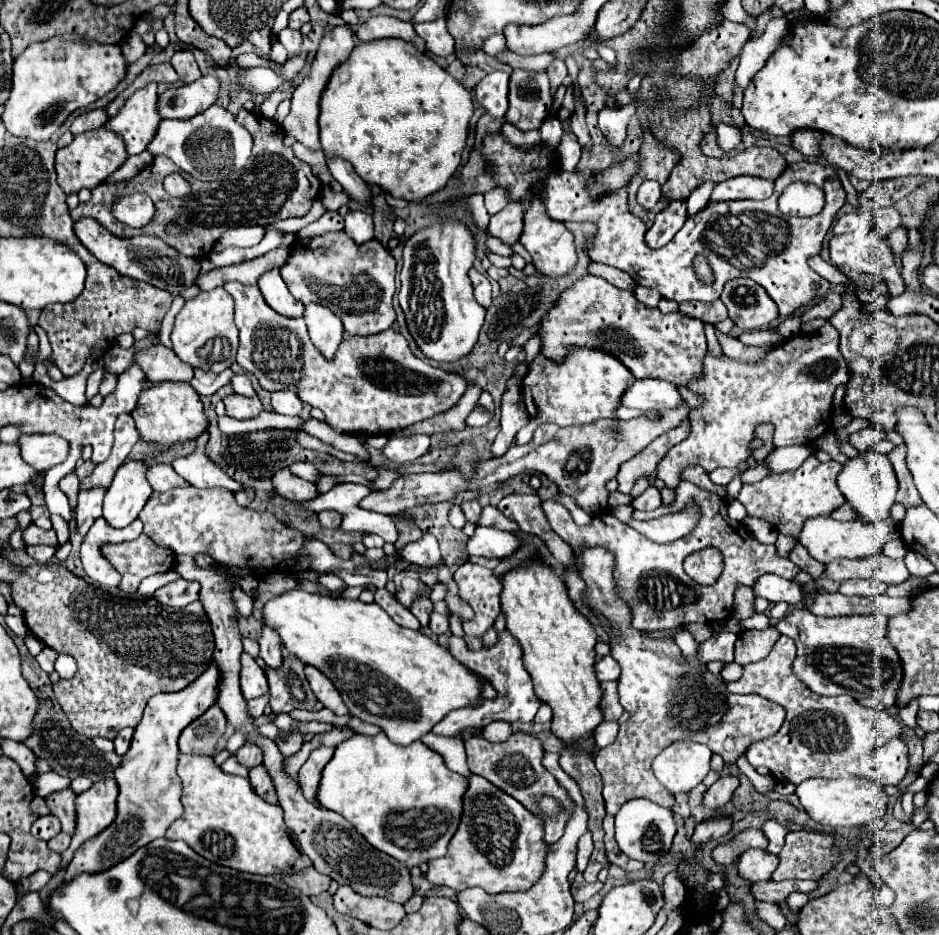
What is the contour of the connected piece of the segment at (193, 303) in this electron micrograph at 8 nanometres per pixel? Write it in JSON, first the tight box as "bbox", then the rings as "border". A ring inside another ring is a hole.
{"bbox":[171,288,239,372],"border":[[[225,288],[201,292],[197,298],[187,300],[183,310],[175,318],[171,344],[179,360],[189,364],[191,368],[201,368],[207,372],[223,372],[235,362],[239,332],[233,322],[233,300],[225,292]]]}

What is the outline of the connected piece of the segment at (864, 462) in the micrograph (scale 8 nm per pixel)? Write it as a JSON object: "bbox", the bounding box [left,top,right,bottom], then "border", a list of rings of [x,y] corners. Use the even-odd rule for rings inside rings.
{"bbox":[837,452,897,522],"border":[[[861,452],[857,458],[851,458],[843,472],[837,476],[837,486],[843,492],[845,500],[859,514],[861,522],[881,522],[889,518],[889,510],[895,504],[897,494],[897,478],[887,460],[887,454],[881,452]]]}

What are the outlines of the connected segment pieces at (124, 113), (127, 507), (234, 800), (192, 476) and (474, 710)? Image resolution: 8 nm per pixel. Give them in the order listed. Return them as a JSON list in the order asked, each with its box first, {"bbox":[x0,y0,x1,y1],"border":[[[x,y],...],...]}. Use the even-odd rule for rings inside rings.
[{"bbox":[105,82,159,154],"border":[[[149,82],[145,88],[137,90],[135,94],[131,94],[125,104],[119,108],[119,112],[115,116],[111,116],[105,122],[105,128],[119,134],[125,140],[125,148],[129,154],[139,154],[147,148],[147,144],[151,142],[151,136],[155,134],[155,128],[159,124],[159,114],[155,112],[155,104],[157,104],[157,84]]]},{"bbox":[103,460,153,528],"border":[[[141,460],[125,462],[117,470],[103,500],[103,518],[113,528],[131,524],[153,494],[153,488],[147,482],[147,470],[149,466]]]},{"bbox":[167,754,311,874],"border":[[[181,754],[177,774],[183,782],[183,816],[175,820],[169,830],[167,838],[171,840],[183,840],[187,842],[199,856],[223,864],[241,872],[249,874],[279,874],[279,872],[299,872],[307,866],[311,866],[311,860],[307,854],[299,850],[297,836],[285,826],[283,822],[283,810],[279,804],[267,804],[257,792],[251,788],[247,778],[239,778],[233,774],[223,772],[211,756],[193,756],[193,754]]]},{"bbox":[171,440,241,492],"border":[[[199,440],[195,452],[177,458],[171,466],[175,472],[195,488],[227,488],[237,492],[241,488],[239,482],[233,482],[223,470],[219,470],[205,454],[203,454],[205,440]]]},{"bbox":[433,632,541,736],"border":[[[503,632],[499,636],[499,642],[493,648],[481,648],[477,652],[471,652],[463,638],[451,636],[449,652],[453,654],[453,658],[457,658],[461,664],[465,664],[473,672],[485,676],[491,682],[491,686],[497,690],[497,696],[493,700],[481,700],[481,704],[475,704],[475,706],[465,706],[465,708],[451,710],[441,722],[437,722],[433,726],[435,734],[441,734],[441,736],[461,736],[461,732],[465,728],[483,728],[491,720],[533,722],[541,702],[539,702],[539,698],[535,694],[535,688],[533,688],[529,672],[523,668],[521,646],[519,646],[519,642],[511,634]]]}]

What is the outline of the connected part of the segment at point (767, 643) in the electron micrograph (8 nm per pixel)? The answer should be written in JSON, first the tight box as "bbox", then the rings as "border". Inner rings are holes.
{"bbox":[735,626,781,666],"border":[[[769,626],[767,630],[745,630],[737,636],[735,642],[735,662],[739,666],[757,662],[771,652],[771,646],[781,634]]]}

